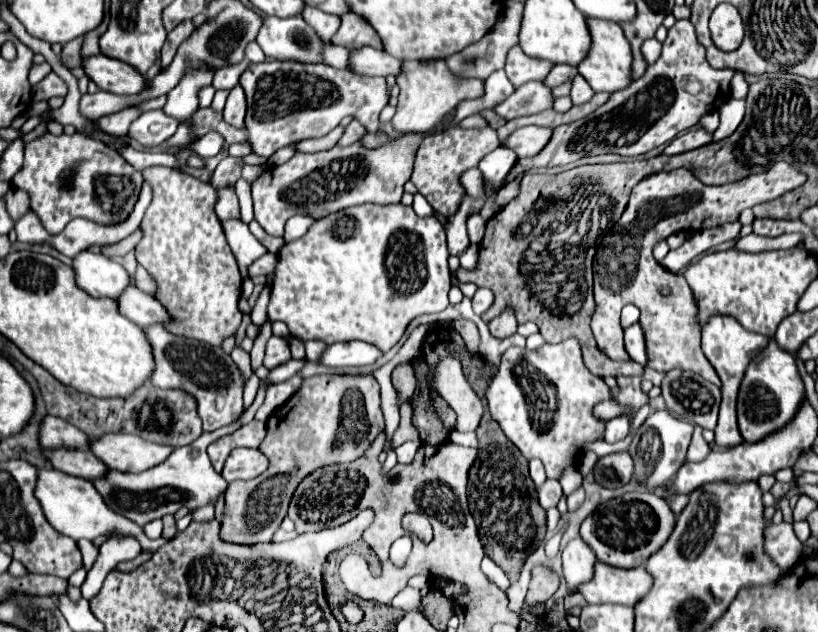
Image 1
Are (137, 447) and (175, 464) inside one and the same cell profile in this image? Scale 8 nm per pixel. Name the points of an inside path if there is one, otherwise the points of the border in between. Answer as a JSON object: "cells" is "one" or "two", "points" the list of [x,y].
{"cells":"two","points":[[108,469],[119,470],[119,472],[141,473],[149,470],[149,468],[154,468],[157,464],[162,464],[163,460],[166,460],[174,449]]}

